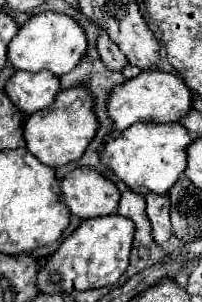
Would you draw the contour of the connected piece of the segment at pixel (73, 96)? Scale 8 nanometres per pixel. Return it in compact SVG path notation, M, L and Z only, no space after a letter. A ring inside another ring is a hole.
M73 88L73 90L63 90L57 96L53 106L31 114L25 120L25 126L23 126L25 136L23 138L25 138L27 150L37 160L41 160L43 164L47 164L51 168L59 168L63 164L69 164L69 162L81 158L81 154L85 152L89 142L93 140L97 126L99 124L97 124L97 118L93 114L91 94L85 88Z

